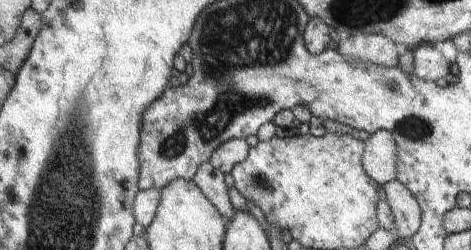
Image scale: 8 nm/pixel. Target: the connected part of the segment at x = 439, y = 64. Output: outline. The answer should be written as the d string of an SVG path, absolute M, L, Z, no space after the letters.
M418 44L412 49L413 71L419 78L435 82L449 71L449 64L432 44Z

